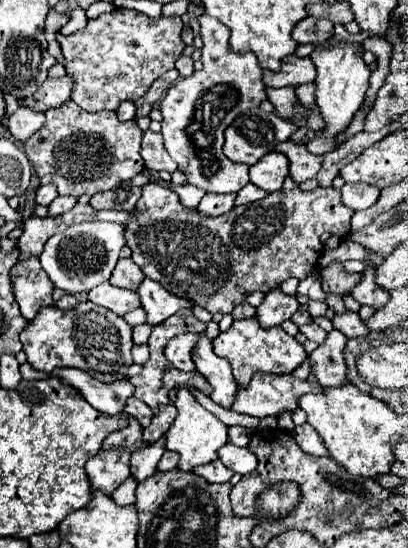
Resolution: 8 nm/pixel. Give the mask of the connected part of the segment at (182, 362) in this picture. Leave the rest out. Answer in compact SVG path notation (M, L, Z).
M180 334L172 338L164 350L166 358L184 372L194 372L194 362L192 362L192 348L196 346L196 340L200 334Z

